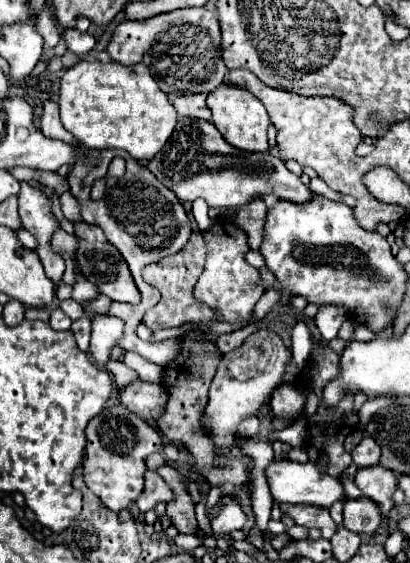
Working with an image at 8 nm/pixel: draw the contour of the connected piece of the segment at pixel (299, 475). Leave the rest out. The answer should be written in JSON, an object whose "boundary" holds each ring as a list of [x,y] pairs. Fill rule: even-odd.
{"boundary":[[[287,460],[271,462],[265,470],[265,476],[269,480],[273,498],[283,504],[309,504],[309,506],[329,510],[335,502],[347,500],[347,494],[345,494],[341,482],[329,474],[321,474],[317,470],[317,466],[311,462],[307,462],[307,464],[297,464],[297,462],[287,462]]]}

